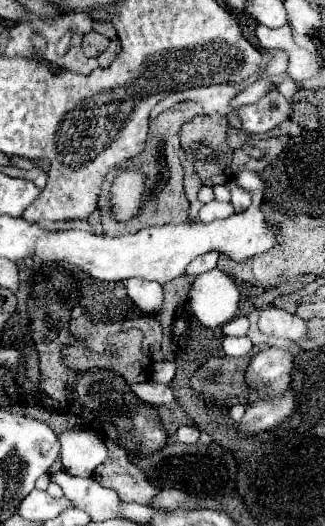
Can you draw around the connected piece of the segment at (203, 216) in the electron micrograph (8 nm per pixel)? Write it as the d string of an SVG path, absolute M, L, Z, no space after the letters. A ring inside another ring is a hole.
M210 201L200 209L200 221L214 221L220 217L228 217L230 213L234 213L230 201Z

